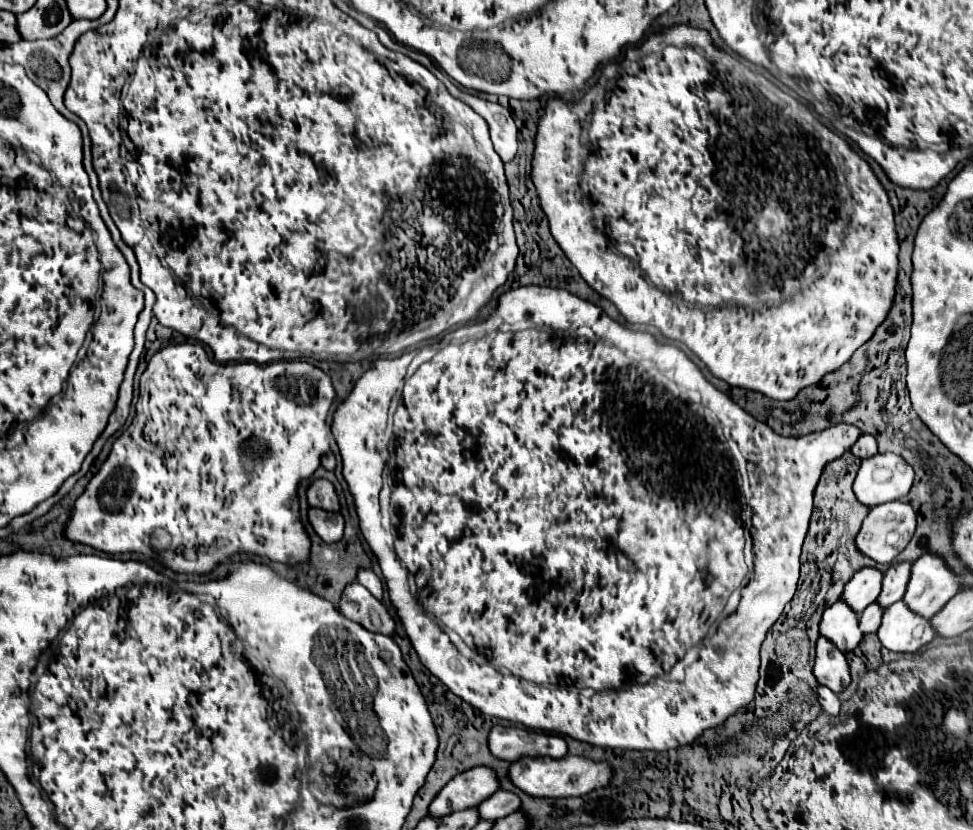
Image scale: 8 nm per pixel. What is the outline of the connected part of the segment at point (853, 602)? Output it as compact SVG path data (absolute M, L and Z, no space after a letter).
M864 567L844 587L842 601L862 613L864 607L878 599L878 591L882 591L882 571L876 567Z

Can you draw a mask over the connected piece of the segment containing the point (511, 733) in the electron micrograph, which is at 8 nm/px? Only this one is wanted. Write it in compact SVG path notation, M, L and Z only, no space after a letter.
M516 725L492 727L488 745L496 757L508 761L518 761L522 757L538 757L538 755L560 759L568 753L568 743L562 735L530 731L526 727L516 727Z

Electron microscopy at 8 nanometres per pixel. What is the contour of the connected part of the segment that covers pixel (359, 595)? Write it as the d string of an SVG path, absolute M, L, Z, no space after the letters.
M352 583L344 589L344 595L340 599L340 611L344 617L362 625L368 631L386 633L388 637L396 633L396 621L386 605L374 599L360 583Z

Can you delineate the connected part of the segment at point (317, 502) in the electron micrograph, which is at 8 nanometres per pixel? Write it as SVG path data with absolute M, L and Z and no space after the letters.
M316 479L308 489L308 503L310 507L320 507L326 511L340 511L340 499L336 489L326 479Z

